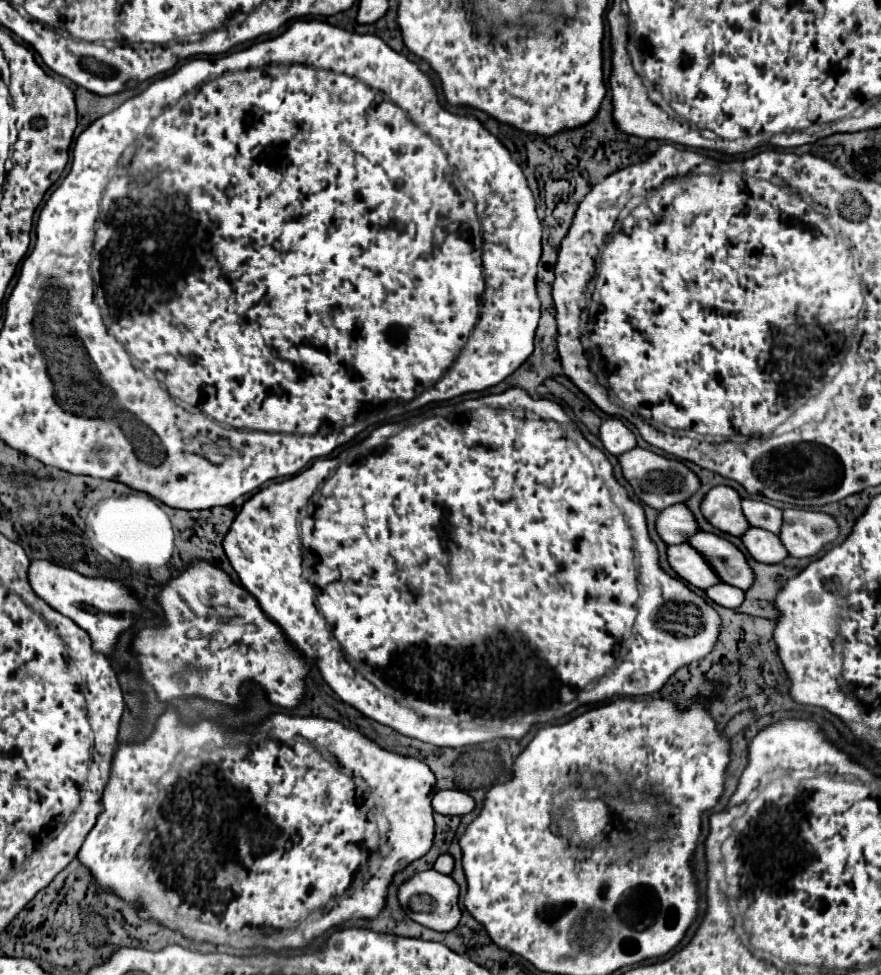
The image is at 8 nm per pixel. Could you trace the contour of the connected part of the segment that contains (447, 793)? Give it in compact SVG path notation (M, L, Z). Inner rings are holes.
M438 790L432 798L432 810L444 816L464 816L474 810L474 800L464 790Z

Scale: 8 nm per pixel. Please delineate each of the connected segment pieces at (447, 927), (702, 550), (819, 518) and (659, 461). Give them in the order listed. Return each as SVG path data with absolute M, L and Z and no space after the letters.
M426 870L426 872L416 872L398 888L398 902L410 920L436 932L450 932L458 926L462 916L458 908L458 892L460 888L450 876L444 876L436 870Z
M696 532L688 538L688 542L698 554L704 556L704 560L708 560L720 582L748 590L748 584L752 584L752 568L734 544L710 532Z
M790 508L784 510L784 520L778 538L784 544L788 556L810 558L818 554L822 546L836 540L838 534L840 528L832 516L822 512Z
M632 448L624 454L620 454L618 462L622 466L622 474L624 474L626 482L632 486L638 500L644 502L646 506L654 508L654 510L664 510L672 504L686 502L700 488L698 476L692 470L688 470L680 460L658 456L652 450Z

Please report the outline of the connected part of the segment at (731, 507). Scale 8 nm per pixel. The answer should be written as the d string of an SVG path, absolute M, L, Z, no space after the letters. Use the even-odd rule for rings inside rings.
M714 486L704 494L700 502L702 516L720 532L730 536L742 536L748 530L748 522L740 512L740 496L730 486Z

